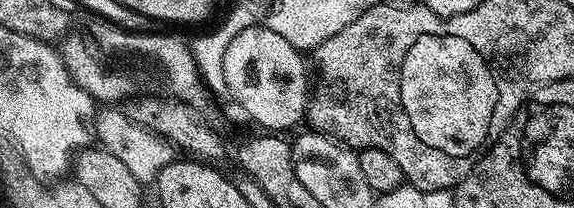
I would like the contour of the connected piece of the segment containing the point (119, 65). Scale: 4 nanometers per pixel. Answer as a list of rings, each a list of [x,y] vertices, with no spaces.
[[[95,17],[91,26],[83,30],[71,29],[66,37],[61,39],[60,53],[62,63],[68,68],[78,85],[90,91],[91,95],[102,104],[118,104],[125,94],[129,96],[169,96],[179,102],[198,104],[204,95],[204,79],[198,72],[198,65],[192,56],[189,45],[173,33],[138,33],[114,25],[101,17]]]

